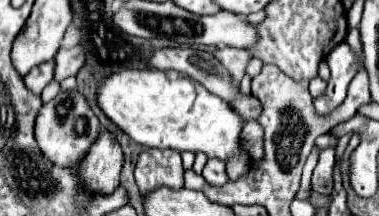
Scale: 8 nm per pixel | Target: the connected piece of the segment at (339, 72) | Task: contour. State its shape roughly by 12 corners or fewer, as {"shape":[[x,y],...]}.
{"shape":[[341,42],[327,56],[331,78],[315,110],[331,112],[345,100],[359,60]]}

